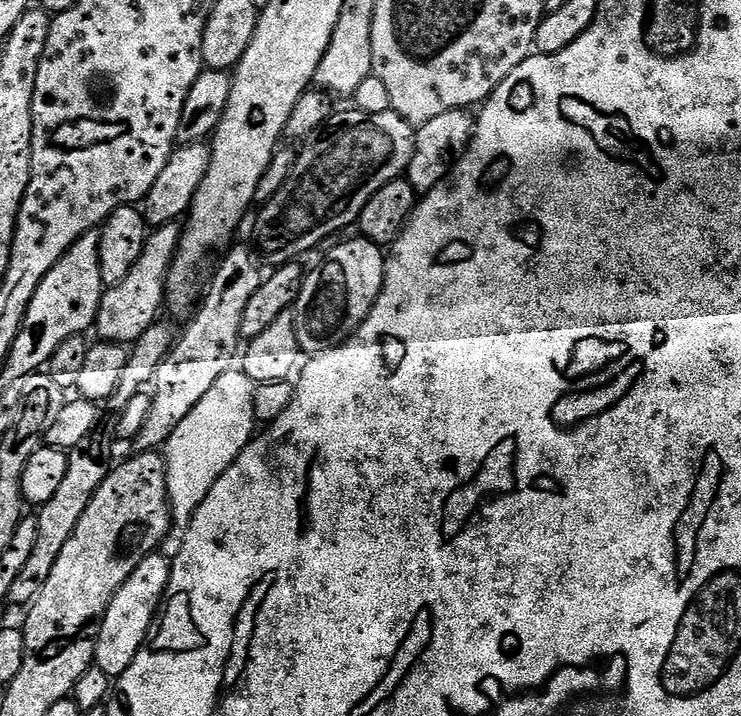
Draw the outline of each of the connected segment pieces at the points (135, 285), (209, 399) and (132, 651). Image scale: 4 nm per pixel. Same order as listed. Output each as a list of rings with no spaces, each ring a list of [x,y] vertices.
[[[179,223],[161,224],[149,235],[144,243],[142,254],[138,262],[122,278],[122,282],[111,285],[100,298],[98,314],[94,325],[101,341],[109,344],[123,344],[131,346],[135,344],[146,330],[157,323],[160,307],[166,304],[166,285],[168,273],[172,266],[172,259],[176,257],[176,246],[180,242],[182,228]]]
[[[229,370],[226,374],[222,374],[222,378],[218,378],[218,382],[210,386],[210,390],[206,390],[202,402],[198,402],[198,406],[194,406],[194,410],[190,410],[190,414],[182,418],[178,430],[174,430],[174,434],[170,434],[170,438],[164,443],[162,455],[164,457],[164,477],[168,487],[168,507],[172,510],[172,522],[177,529],[187,528],[198,506],[202,506],[202,502],[210,494],[214,482],[218,482],[218,478],[222,478],[222,474],[230,470],[238,454],[242,454],[244,447],[254,439],[254,433],[258,428],[254,410],[254,394],[257,387],[257,383],[241,370]]]
[[[160,555],[147,556],[138,566],[138,570],[134,570],[134,574],[130,574],[130,578],[122,582],[118,594],[114,594],[110,606],[100,619],[95,639],[94,664],[109,678],[118,678],[130,666],[130,662],[134,662],[138,650],[144,647],[144,642],[152,631],[152,625],[161,611],[164,592],[168,588],[170,560],[169,557]]]

